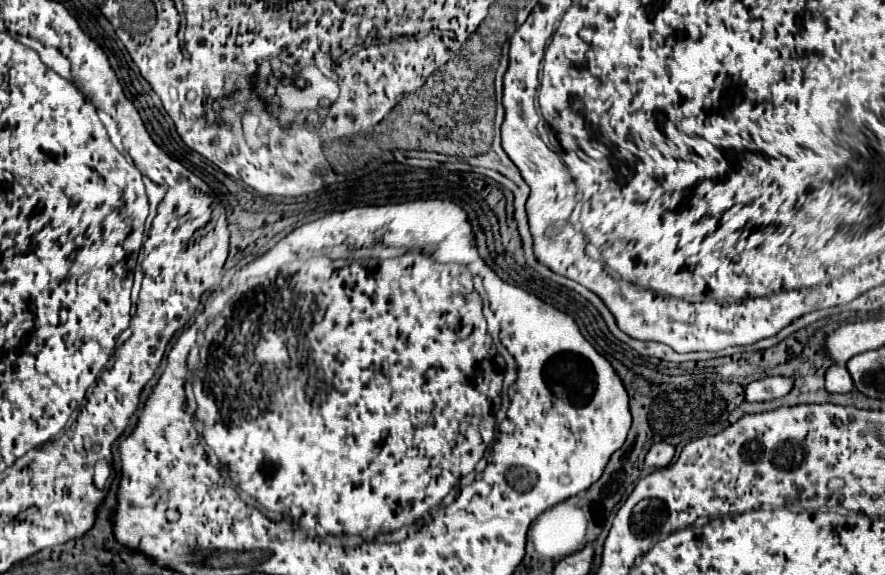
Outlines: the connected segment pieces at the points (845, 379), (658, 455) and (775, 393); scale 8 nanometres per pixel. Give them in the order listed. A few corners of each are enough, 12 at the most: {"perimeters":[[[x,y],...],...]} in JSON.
{"perimeters":[[[834,364],[826,372],[826,390],[852,392],[854,382],[846,366]],[[658,442],[646,454],[646,466],[664,468],[674,446]],[[764,378],[746,386],[746,402],[782,398],[790,378]]]}

